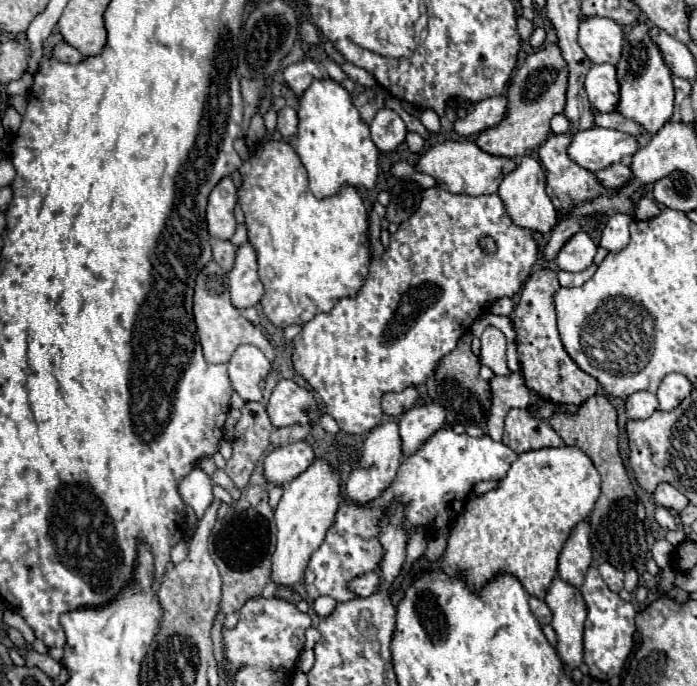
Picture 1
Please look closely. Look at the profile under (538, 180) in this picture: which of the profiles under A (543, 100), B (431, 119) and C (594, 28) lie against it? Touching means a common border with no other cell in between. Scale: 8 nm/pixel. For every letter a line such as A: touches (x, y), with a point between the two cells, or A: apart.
A: touches (526, 154)
B: apart
C: apart

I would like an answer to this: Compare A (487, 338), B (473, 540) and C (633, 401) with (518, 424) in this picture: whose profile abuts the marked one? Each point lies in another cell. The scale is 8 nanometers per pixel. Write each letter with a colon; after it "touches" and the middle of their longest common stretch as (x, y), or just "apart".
A: apart
B: touches (541, 447)
C: apart

